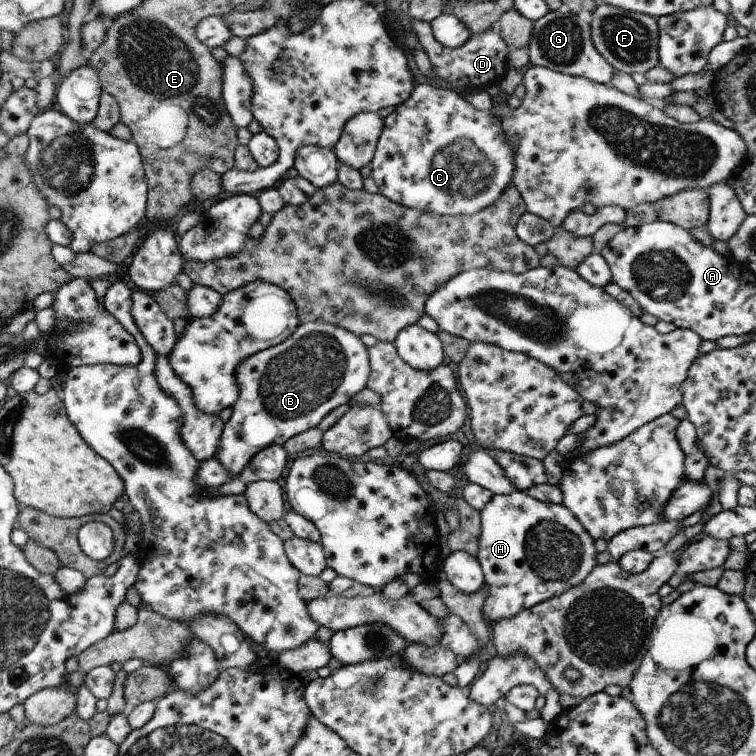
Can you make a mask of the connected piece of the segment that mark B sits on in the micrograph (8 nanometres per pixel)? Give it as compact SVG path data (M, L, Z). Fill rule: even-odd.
M312 321L307 323L300 323L296 330L287 338L284 342L277 344L276 346L264 349L263 351L254 353L252 356L245 358L235 368L236 384L239 388L239 397L236 402L231 406L233 413L228 422L225 423L221 439L219 442L218 450L214 458L221 464L221 468L229 473L232 479L238 478L244 470L244 467L251 461L251 458L258 454L261 450L264 450L270 445L283 445L287 440L290 440L293 436L317 427L322 419L332 412L335 408L342 405L348 405L350 400L354 398L355 394L358 394L360 390L367 387L367 382L370 376L371 366L369 361L369 348L362 343L362 340L357 334L350 332L342 327L325 323L322 321Z

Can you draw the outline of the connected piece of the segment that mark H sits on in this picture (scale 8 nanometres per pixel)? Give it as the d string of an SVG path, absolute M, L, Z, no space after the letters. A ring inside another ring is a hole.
M516 490L509 495L493 495L490 502L480 511L480 516L481 537L476 558L482 567L488 590L483 613L490 624L515 617L520 611L531 609L542 601L579 585L597 565L595 540L562 503L542 502L525 491Z

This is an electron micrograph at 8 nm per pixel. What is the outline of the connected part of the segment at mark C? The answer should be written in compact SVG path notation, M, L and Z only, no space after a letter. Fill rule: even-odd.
M424 81L415 85L411 92L410 98L398 105L394 111L383 118L383 129L380 133L374 158L369 162L371 167L371 177L378 186L378 193L383 194L392 202L401 204L409 209L416 209L423 212L434 213L445 217L466 216L479 213L485 207L494 205L503 192L513 184L513 176L515 173L515 146L505 133L501 125L501 118L492 110L478 110L472 106L460 93L451 91L450 89L434 88Z

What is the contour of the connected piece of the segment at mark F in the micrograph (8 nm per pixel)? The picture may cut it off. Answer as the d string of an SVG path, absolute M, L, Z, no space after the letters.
M598 2L589 25L596 50L616 71L633 75L650 70L659 63L659 24L656 17Z

